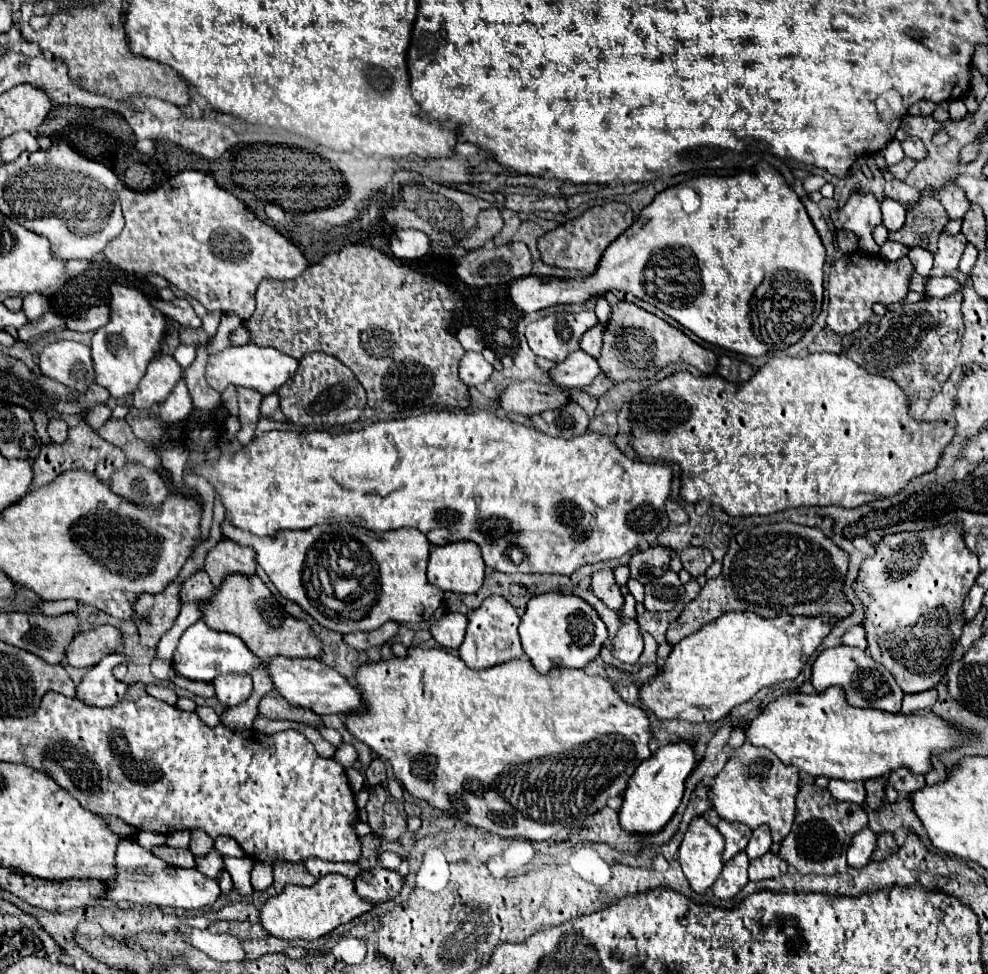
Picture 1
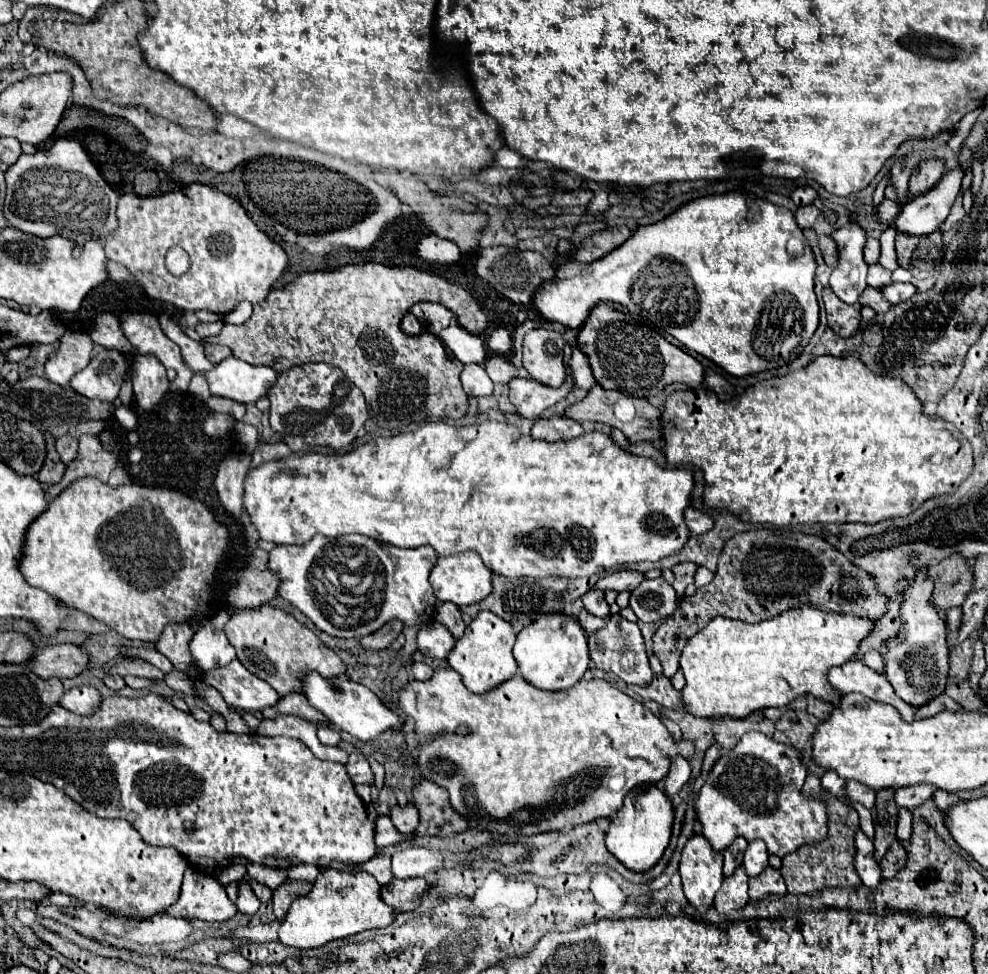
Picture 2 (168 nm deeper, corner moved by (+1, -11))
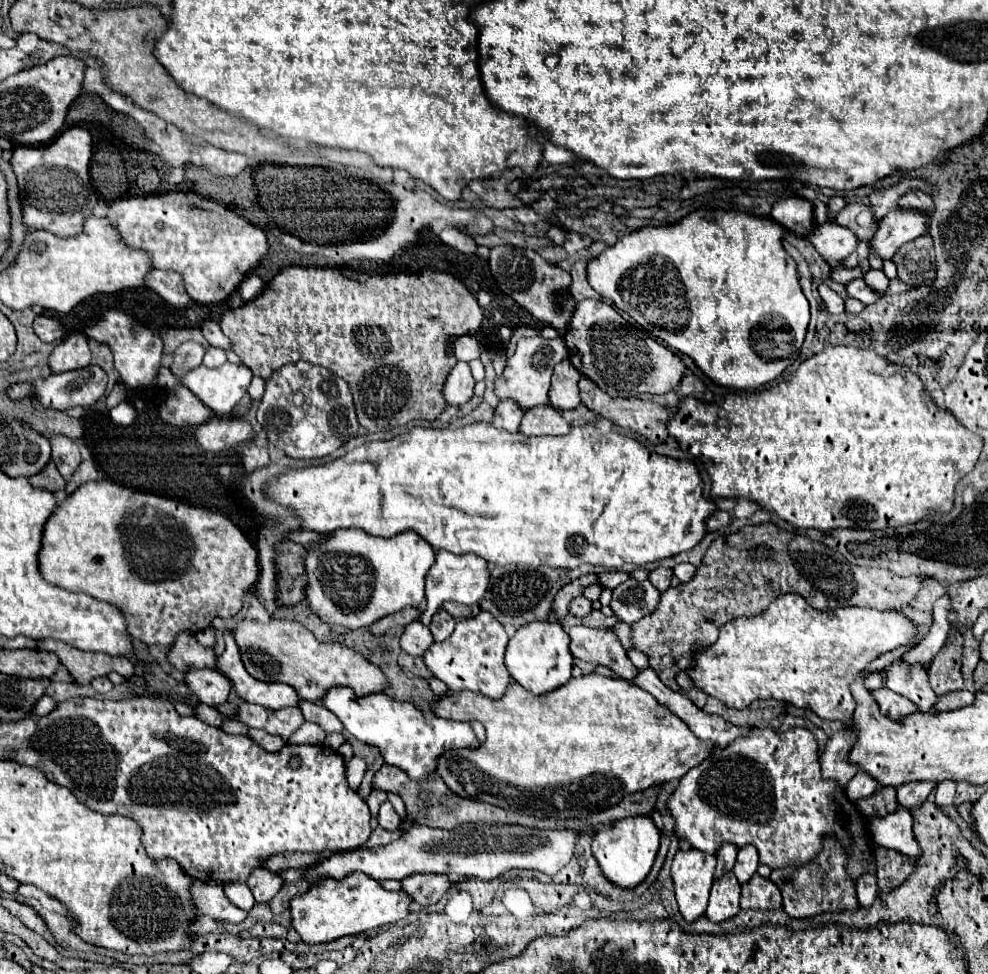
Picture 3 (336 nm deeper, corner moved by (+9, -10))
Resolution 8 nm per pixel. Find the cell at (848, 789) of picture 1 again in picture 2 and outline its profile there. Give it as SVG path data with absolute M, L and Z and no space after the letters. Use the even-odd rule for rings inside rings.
M847 781L847 795L849 795L853 801L863 803L867 809L873 807L873 803L875 803L875 793L877 793L877 791L869 791L869 787L865 787L863 783Z

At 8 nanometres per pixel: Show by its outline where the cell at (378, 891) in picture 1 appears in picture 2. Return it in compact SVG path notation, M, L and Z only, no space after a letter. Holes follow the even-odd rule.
M393 879L391 885L381 889L381 897L387 905L395 907L397 911L415 911L423 895L431 889L431 883L425 879Z

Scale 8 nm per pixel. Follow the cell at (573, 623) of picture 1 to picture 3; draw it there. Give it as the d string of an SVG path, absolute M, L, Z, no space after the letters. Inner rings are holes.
M531 622L521 626L509 640L505 650L505 666L513 680L533 694L545 694L563 686L571 678L573 654L569 650L571 638L557 622Z

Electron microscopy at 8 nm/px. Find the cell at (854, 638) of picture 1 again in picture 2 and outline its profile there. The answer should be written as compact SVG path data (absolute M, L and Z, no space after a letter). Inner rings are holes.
M869 651L865 657L863 657L863 663L865 665L869 665L873 671L877 671L877 673L883 673L883 657L881 657L881 653L877 653L877 651Z

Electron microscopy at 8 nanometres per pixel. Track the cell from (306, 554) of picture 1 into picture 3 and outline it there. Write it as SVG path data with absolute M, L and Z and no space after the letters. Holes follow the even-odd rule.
M335 530L323 538L317 548L305 552L305 604L329 628L341 626L349 630L369 628L383 616L403 608L417 608L425 600L425 574L435 562L435 550L419 538L419 534L397 534L393 538L369 536L363 530Z

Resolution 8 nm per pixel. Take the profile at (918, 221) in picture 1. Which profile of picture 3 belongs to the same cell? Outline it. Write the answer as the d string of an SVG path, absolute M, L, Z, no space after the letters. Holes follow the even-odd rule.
M929 234L903 244L891 260L897 266L897 276L907 284L923 286L931 284L935 278L935 252Z

